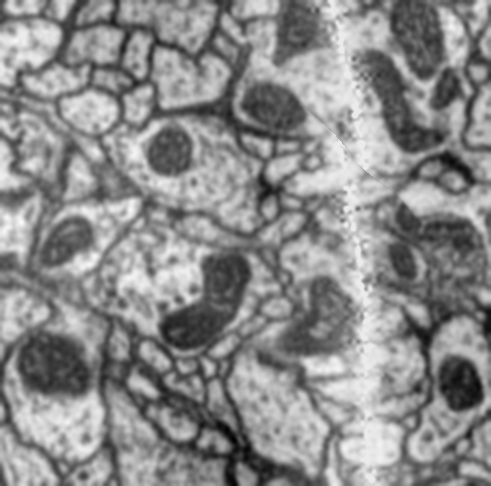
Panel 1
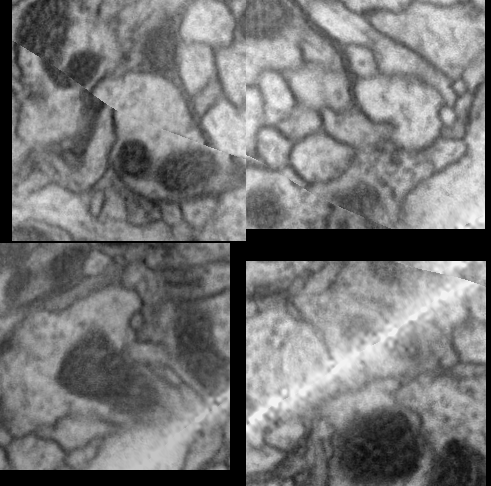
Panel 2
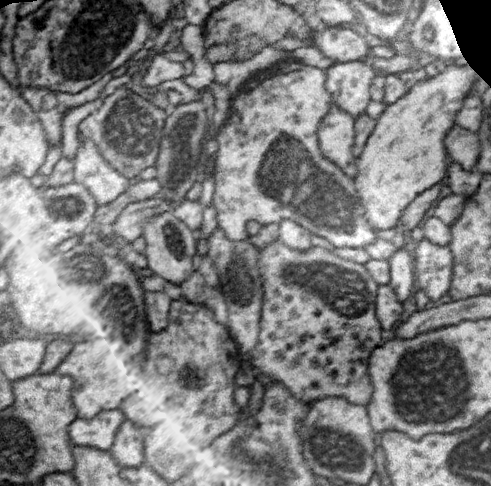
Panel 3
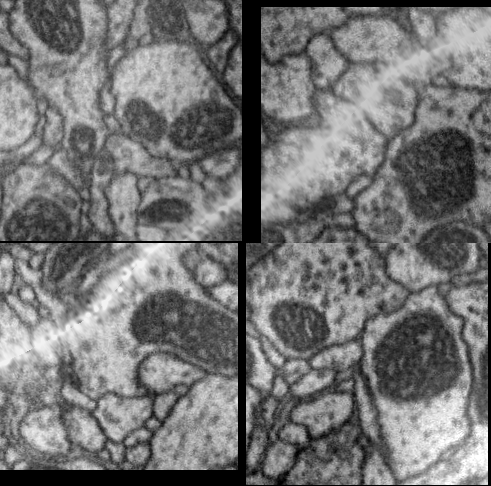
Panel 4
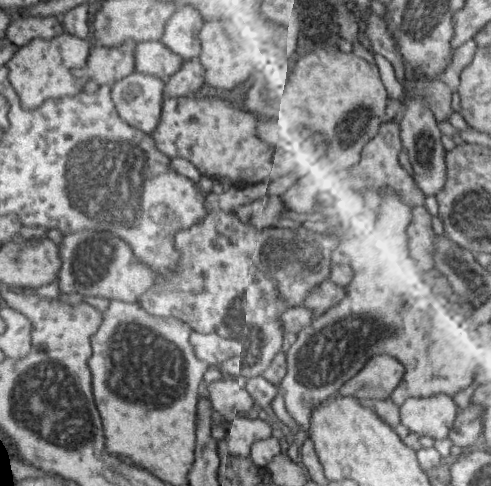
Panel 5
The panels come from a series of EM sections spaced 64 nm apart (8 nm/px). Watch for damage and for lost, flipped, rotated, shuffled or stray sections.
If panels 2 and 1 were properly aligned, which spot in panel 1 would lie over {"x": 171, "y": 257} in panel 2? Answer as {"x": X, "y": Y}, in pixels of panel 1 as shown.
{"x": 250, "y": 209}

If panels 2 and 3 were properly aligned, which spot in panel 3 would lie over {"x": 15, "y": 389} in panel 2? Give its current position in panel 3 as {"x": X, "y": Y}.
{"x": 276, "y": 91}

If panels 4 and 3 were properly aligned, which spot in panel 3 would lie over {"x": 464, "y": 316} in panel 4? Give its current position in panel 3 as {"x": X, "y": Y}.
{"x": 415, "y": 441}

